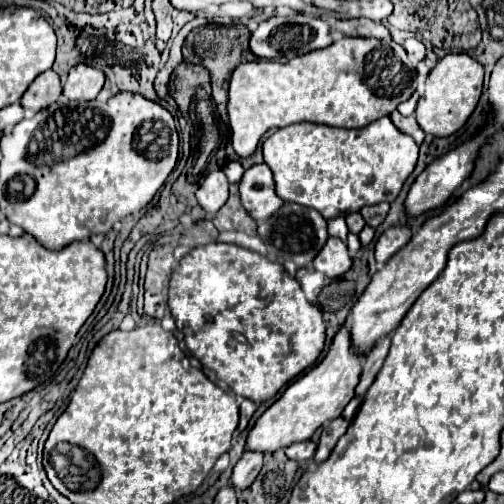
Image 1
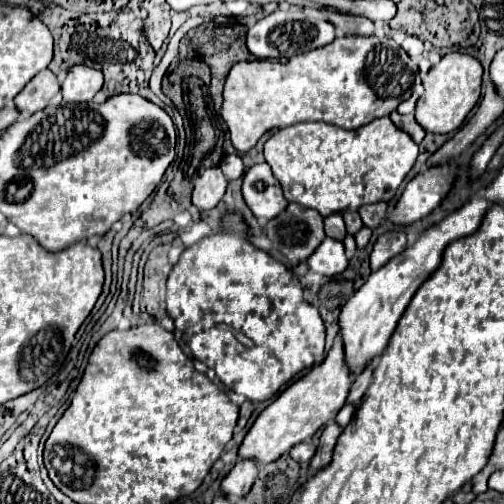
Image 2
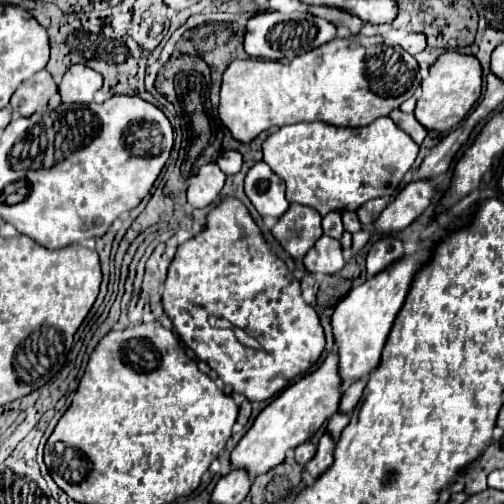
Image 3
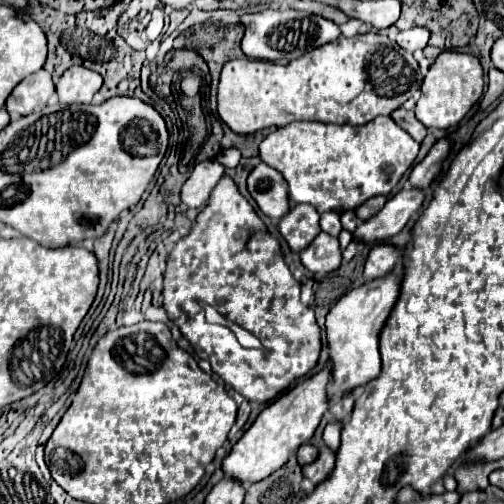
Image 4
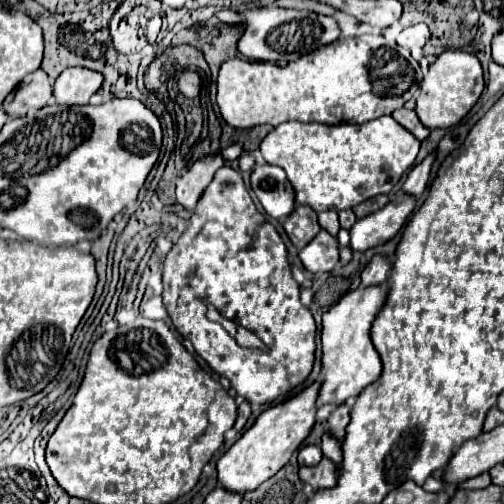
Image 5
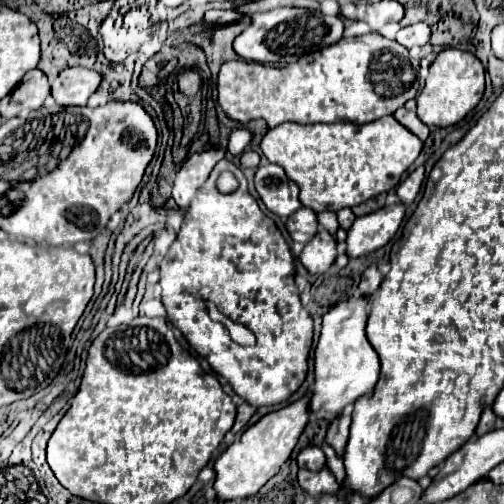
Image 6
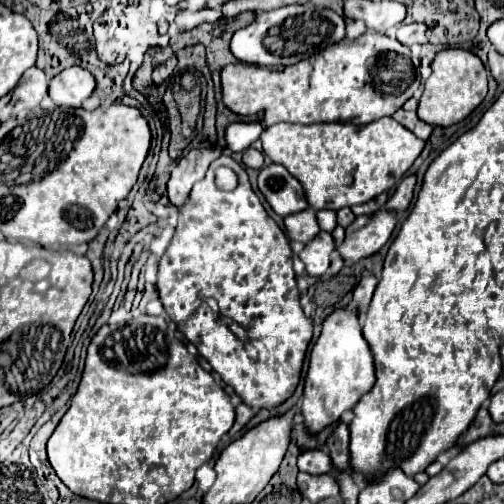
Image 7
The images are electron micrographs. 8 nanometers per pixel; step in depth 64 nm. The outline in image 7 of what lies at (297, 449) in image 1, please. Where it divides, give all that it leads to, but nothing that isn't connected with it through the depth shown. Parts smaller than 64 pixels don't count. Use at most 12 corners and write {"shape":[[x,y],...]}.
{"shape":[[324,450],[298,456],[298,468],[308,474],[328,474],[332,460]]}

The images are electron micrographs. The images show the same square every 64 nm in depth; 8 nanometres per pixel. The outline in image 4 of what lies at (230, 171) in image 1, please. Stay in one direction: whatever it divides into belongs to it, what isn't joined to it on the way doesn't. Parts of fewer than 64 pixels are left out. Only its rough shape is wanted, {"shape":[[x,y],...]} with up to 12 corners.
{"shape":[[236,148],[222,150],[218,160],[226,168],[240,164],[240,152]]}

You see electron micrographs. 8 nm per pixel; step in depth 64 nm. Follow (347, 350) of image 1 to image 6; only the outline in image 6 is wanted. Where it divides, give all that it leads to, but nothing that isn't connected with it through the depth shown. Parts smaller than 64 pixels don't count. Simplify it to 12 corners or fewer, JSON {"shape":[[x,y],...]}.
{"shape":[[308,396],[266,414],[214,462],[214,498],[254,496],[308,424]]}

